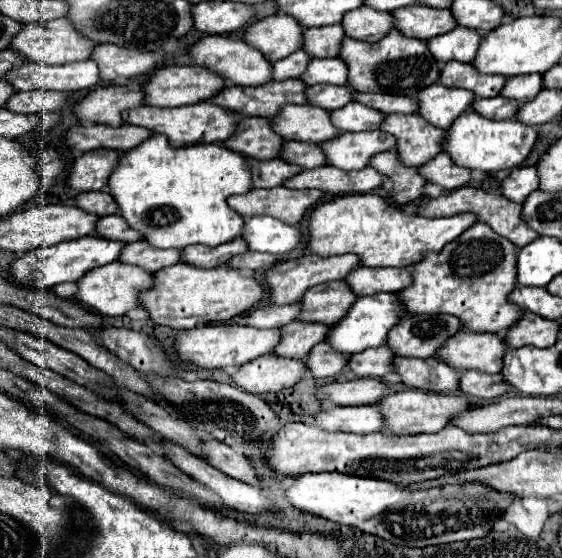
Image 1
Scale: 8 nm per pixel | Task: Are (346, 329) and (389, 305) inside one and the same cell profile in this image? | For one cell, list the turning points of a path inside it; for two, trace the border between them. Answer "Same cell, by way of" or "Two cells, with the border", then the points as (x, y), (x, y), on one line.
Same cell, by way of (364, 326)

